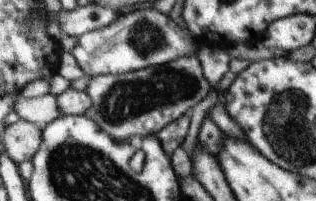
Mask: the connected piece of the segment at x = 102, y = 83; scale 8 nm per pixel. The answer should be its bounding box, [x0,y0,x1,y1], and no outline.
[85,55,210,142]

